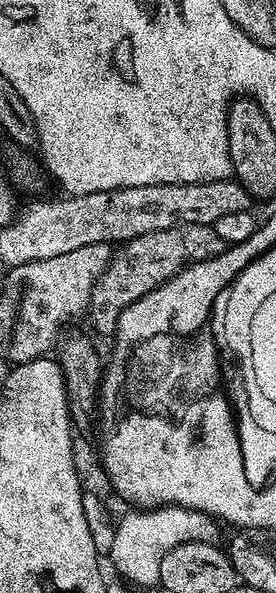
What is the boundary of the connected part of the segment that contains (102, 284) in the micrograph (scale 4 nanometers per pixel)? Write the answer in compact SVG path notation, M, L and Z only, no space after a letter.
M184 224L176 228L164 228L160 232L144 232L144 236L121 243L113 251L100 280L96 280L92 288L88 319L94 325L93 333L117 335L120 312L124 312L128 304L136 304L140 296L152 292L186 266L220 256L226 249L228 243L216 236L214 227L204 224Z

